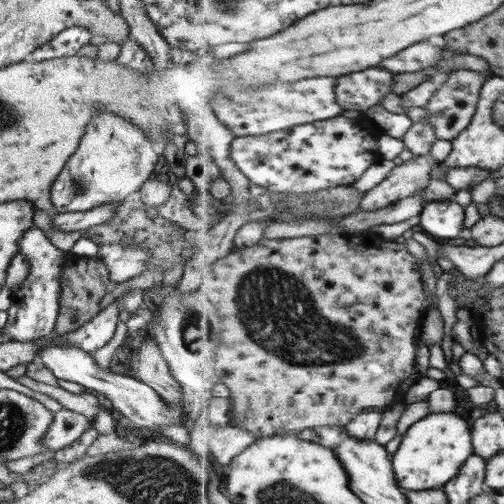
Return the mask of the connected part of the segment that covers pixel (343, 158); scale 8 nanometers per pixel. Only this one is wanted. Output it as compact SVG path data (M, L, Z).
M339 115L309 124L299 124L283 131L259 136L239 136L231 145L231 159L253 184L264 187L270 193L311 194L324 188L353 185L370 166L379 160L377 134L367 133L353 120Z

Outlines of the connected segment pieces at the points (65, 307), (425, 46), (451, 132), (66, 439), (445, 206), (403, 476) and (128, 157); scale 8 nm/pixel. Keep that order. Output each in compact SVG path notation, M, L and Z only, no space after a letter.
M69 251L64 252L65 260L60 268L61 290L58 298L58 313L54 322L55 334L63 334L88 322L88 320L102 309L99 300L108 286L108 270L103 261L95 257L75 257Z
M423 41L405 48L391 58L386 58L379 63L379 68L395 75L398 73L414 73L431 68L437 60L441 59L441 55L443 55L441 48Z
M469 70L453 71L448 78L444 78L443 84L436 90L432 99L425 107L432 116L430 121L436 128L438 138L441 140L455 140L463 130L467 129L478 109L478 102L483 86L492 78L493 72L475 72Z
M59 409L46 426L40 443L46 450L56 451L71 444L87 427L92 427L93 420L71 410Z
M455 200L433 201L423 209L420 226L433 239L459 238L465 228L465 207Z
M435 414L413 424L403 438L399 452L395 454L395 472L399 472L399 484L403 490L439 490L453 480L461 466L473 455L474 444L471 426L457 414Z
M109 111L91 117L75 152L51 183L50 201L56 214L85 212L100 204L121 202L137 191L157 164L158 156L147 139L142 128Z

